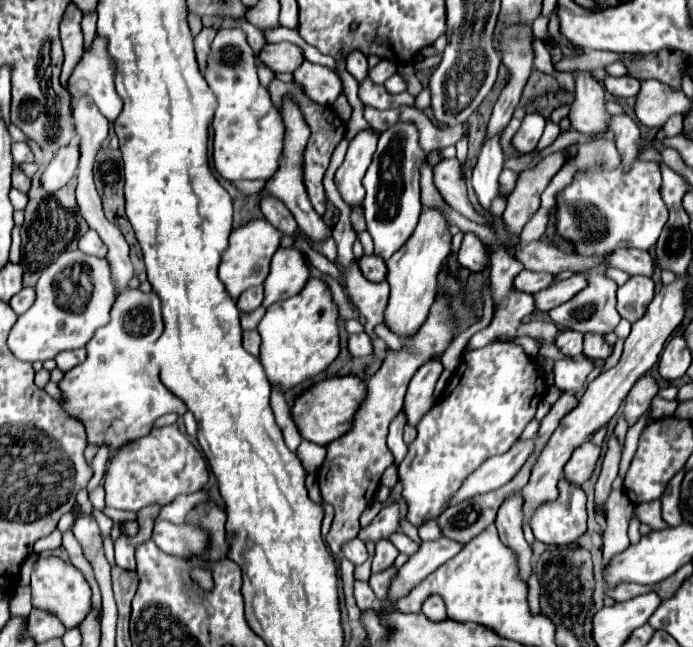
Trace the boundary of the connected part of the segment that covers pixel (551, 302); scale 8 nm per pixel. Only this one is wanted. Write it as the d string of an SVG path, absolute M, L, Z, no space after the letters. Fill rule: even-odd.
M573 274L569 280L559 280L549 288L533 294L537 310L551 310L567 300L571 300L581 288L585 288L585 278L581 274Z

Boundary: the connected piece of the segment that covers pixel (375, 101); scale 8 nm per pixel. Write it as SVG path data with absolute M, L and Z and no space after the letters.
M367 76L361 84L359 84L359 98L363 104L369 104L377 110L387 110L391 108L397 108L401 105L409 105L414 107L415 97L410 95L407 91L404 91L397 95L391 95L383 86L379 84L373 84L371 78Z

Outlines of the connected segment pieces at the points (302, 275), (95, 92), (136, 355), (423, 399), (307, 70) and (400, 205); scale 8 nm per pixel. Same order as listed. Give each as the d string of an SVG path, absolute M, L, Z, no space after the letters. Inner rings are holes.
M295 244L289 248L279 246L273 262L271 262L271 272L265 280L265 308L271 304L291 298L299 294L309 280L309 260L307 254L297 248Z
M97 36L69 78L71 96L89 94L101 114L113 122L121 112L121 98L113 88L113 60L105 56L105 42Z
M127 290L121 296L117 296L113 310L111 310L111 322L103 328L99 328L93 334L93 340L87 344L87 358L83 364L69 370L63 380L59 382L59 388L63 392L63 400L59 402L65 412L69 412L73 418L79 418L87 430L87 442L93 446L109 446L111 450L121 448L129 440L135 440L139 436L149 434L151 424L169 412L175 412L177 416L183 416L187 412L187 406L171 394L163 382L159 380L159 374L155 366L151 364L151 346L163 332L163 320L161 320L161 300L155 292L141 292L141 290Z
M439 358L427 360L411 378L407 396L405 396L405 414L411 426L417 426L421 416L433 406L433 388L443 372Z
M313 62L301 64L301 68L297 68L297 72L295 72L295 80L299 84L303 84L307 96L313 102L325 104L325 106L331 106L343 90L341 78L331 68L319 66Z
M397 122L385 132L381 132L377 152L373 154L373 162L369 164L363 186L365 186L365 220L367 230L375 242L375 256L389 260L397 248L401 248L407 236L413 234L421 214L419 200L419 170L425 162L425 152L419 146L419 130L415 122Z

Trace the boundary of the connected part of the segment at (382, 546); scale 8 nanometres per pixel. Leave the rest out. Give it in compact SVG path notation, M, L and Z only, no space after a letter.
M379 540L375 544L375 556L373 556L373 572L381 572L383 568L389 568L397 558L397 548L389 540Z

